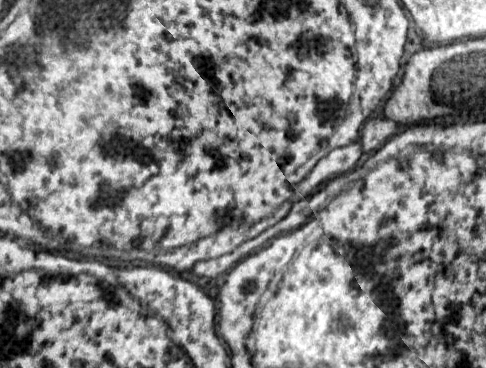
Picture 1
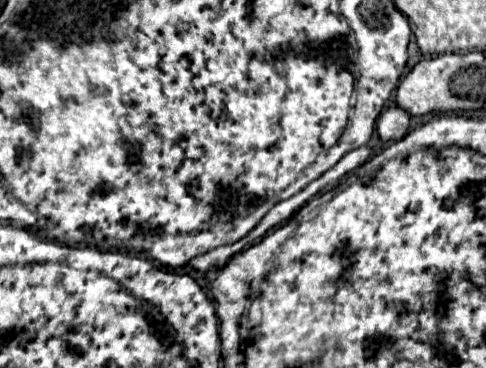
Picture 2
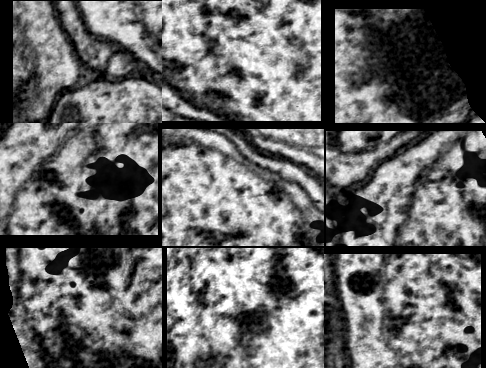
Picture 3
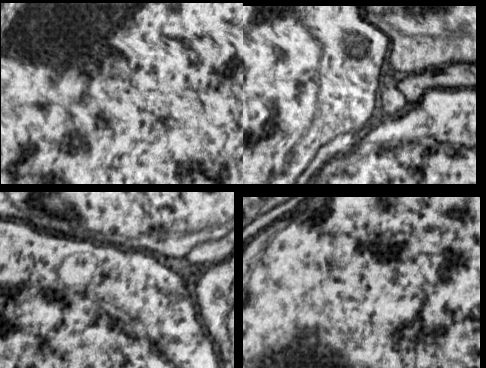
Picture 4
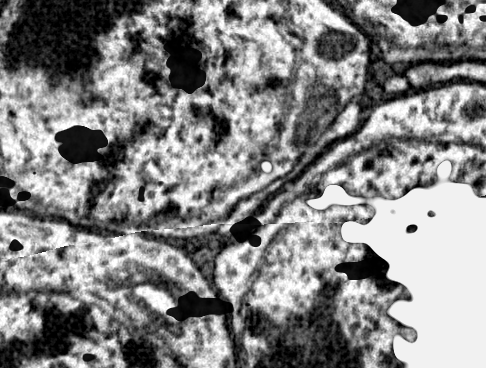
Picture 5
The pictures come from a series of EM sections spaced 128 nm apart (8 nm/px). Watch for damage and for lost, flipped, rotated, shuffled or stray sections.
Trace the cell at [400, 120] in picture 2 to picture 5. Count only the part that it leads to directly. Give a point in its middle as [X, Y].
[396, 85]

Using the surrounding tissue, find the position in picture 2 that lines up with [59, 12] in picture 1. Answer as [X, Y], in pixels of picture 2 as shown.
[53, 5]

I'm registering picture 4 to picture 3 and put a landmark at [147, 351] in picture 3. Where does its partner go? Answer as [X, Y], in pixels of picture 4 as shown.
[127, 31]

